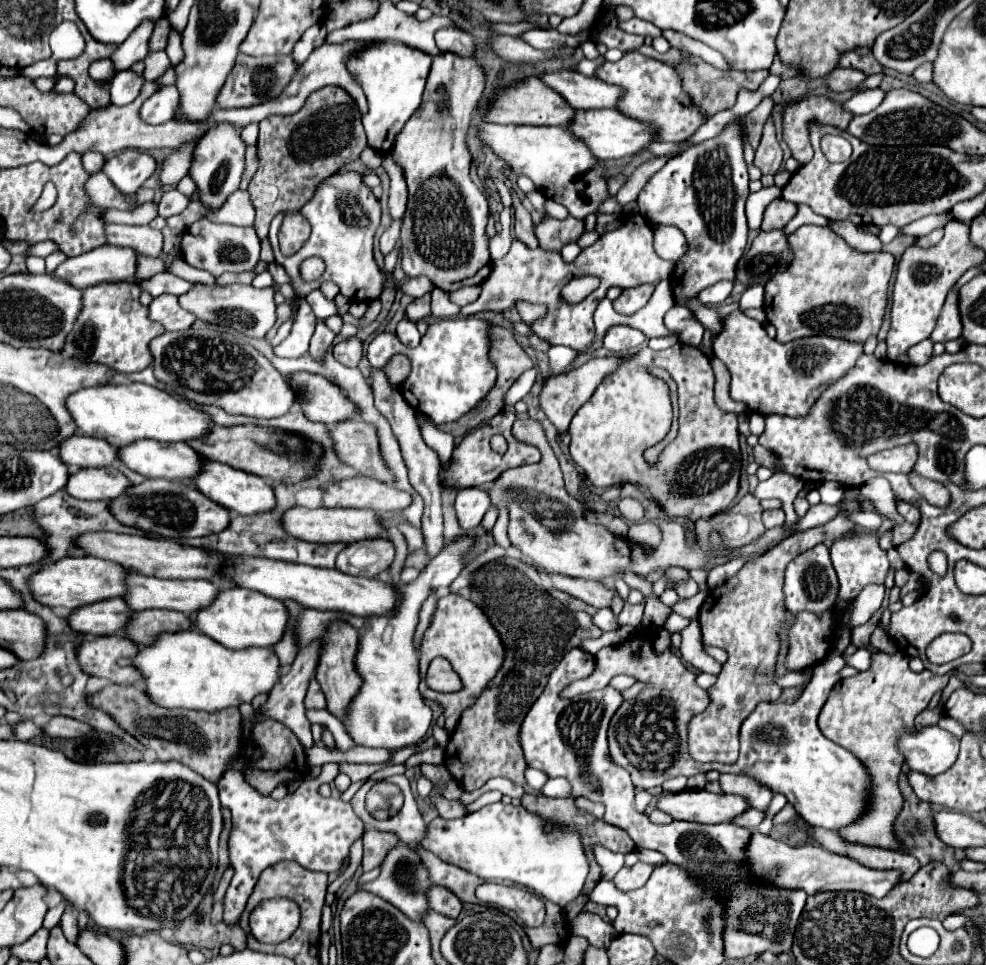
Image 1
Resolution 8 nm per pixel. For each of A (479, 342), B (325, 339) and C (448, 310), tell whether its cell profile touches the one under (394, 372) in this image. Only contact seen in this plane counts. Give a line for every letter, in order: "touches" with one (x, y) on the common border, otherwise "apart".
A: touches (408, 362)
B: apart
C: apart

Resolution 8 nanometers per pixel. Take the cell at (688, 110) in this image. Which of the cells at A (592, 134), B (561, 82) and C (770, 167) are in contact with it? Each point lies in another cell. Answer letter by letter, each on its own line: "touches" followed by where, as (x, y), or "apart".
A: touches (638, 120)
B: touches (612, 84)
C: apart

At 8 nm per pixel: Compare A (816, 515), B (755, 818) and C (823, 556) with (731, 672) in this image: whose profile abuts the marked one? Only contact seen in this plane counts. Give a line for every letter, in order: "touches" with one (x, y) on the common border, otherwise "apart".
A: touches (817, 525)
B: apart
C: touches (785, 568)

